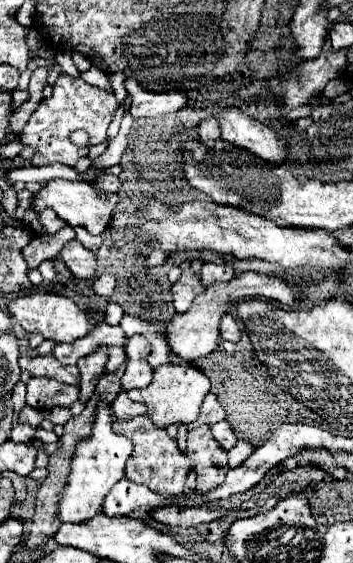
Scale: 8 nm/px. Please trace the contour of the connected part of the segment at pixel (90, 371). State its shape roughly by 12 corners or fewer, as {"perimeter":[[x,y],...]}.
{"perimeter":[[107,348],[79,358],[81,394],[87,402],[105,372]]}

